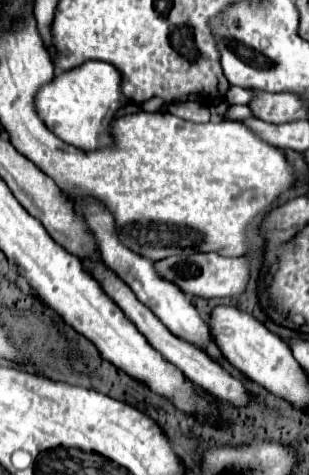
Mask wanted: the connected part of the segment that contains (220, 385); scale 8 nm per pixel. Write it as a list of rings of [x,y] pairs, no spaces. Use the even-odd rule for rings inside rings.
[[[85,263],[85,265],[91,269],[91,275],[99,281],[99,285],[103,287],[103,291],[123,309],[123,313],[125,313],[125,315],[135,323],[135,327],[147,337],[147,341],[149,341],[169,363],[177,365],[177,367],[185,373],[185,377],[187,377],[189,381],[193,381],[195,385],[203,387],[203,391],[207,391],[209,395],[213,395],[213,397],[217,397],[217,399],[221,399],[221,401],[225,401],[225,403],[229,403],[229,405],[233,405],[233,407],[245,407],[245,405],[249,405],[249,389],[243,385],[243,381],[231,377],[229,371],[225,371],[217,361],[213,361],[211,357],[207,357],[205,353],[201,353],[197,347],[189,345],[187,341],[183,341],[183,339],[179,339],[179,337],[173,337],[173,335],[167,331],[167,327],[135,297],[135,293],[129,289],[129,285],[127,285],[125,281],[121,281],[121,279],[119,279],[111,269],[107,269],[103,263],[95,263],[95,265]]]

